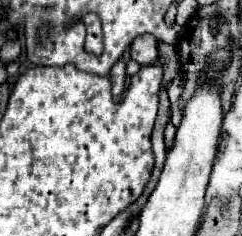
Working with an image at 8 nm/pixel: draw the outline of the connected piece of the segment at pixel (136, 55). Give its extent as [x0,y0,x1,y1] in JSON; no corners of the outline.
[131,34,157,66]

